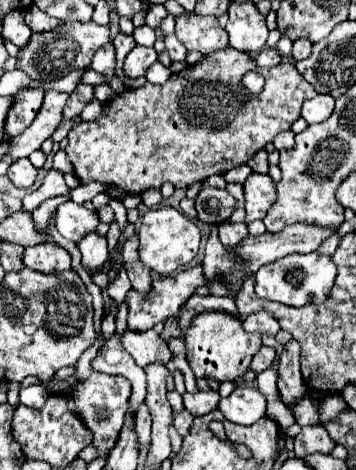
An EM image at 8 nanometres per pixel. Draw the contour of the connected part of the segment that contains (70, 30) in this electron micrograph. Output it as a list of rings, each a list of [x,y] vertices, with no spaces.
[[[93,21],[89,23],[63,23],[55,31],[47,33],[33,33],[29,43],[19,51],[17,55],[17,69],[21,69],[29,79],[51,83],[61,79],[73,69],[89,67],[95,51],[103,47],[109,41],[109,27],[97,25]]]

